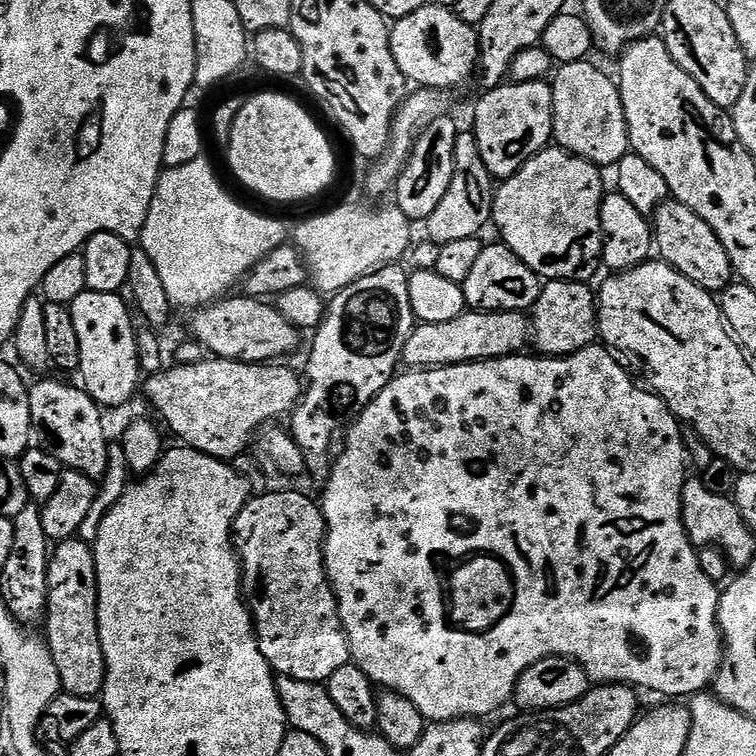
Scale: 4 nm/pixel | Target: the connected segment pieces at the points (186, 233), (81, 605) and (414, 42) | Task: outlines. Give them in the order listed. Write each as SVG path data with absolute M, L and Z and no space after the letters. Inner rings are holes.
M192 162L174 170L161 171L158 194L150 202L150 214L146 214L138 241L152 263L151 271L162 278L166 298L170 298L176 310L203 308L227 297L235 289L232 287L235 284L237 287L257 262L283 243L280 227L271 221L260 221L260 216L247 216L243 209L236 208L236 203L228 200L228 195L220 192L219 186L213 182L210 170L206 166L192 166Z
M81 538L61 540L51 549L48 559L48 603L46 643L58 666L60 687L65 692L90 698L104 690L106 662L96 613L96 553L93 545Z
M429 2L414 14L403 16L391 25L394 62L413 85L422 88L456 88L463 80L473 79L480 59L480 38L477 29L462 22L455 11L439 8Z

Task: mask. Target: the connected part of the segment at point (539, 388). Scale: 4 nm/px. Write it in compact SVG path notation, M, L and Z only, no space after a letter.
M589 346L589 347L586 347L586 348L583 348L583 349L582 349L582 350L578 350L578 351L577 351L577 352L575 352L575 353L574 353L574 354L570 354L570 355L569 355L569 356L541 356L541 355L539 355L539 354L531 354L531 355L532 355L532 356L528 356L528 355L529 355L529 354L517 354L517 355L515 355L515 356L503 356L503 357L502 357L502 358L498 358L498 359L497 359L497 360L479 360L479 361L478 361L478 362L470 362L470 363L469 363L469 364L451 364L451 365L450 365L450 366L442 366L442 367L441 367L441 368L421 368L421 369L419 369L419 370L404 370L404 371L401 371L401 372L400 372L400 373L399 373L399 374L397 374L397 375L395 375L395 376L393 376L393 378L392 378L392 381L391 381L391 382L390 382L390 383L389 383L389 384L387 384L387 386L386 386L386 387L384 387L384 389L383 389L383 390L382 390L382 394L378 394L378 395L377 395L377 396L375 396L375 397L374 397L374 399L372 399L372 400L371 400L371 401L370 401L370 403L369 403L369 404L367 404L367 405L366 405L366 407L365 407L365 408L364 408L364 412L363 412L363 414L361 414L361 415L360 415L360 416L357 416L357 417L356 417L356 419L355 419L355 421L354 421L354 423L353 423L353 424L352 424L352 425L351 425L351 427L349 427L349 428L348 428L348 429L347 429L347 432L346 432L346 435L345 435L345 436L344 436L344 437L343 437L343 440L344 440L344 439L345 439L345 440L344 440L344 449L342 449L342 450L341 450L341 452L340 452L340 457L338 457L338 456L339 456L339 452L338 452L338 455L337 455L337 456L336 456L336 457L335 457L335 460L334 460L334 463L333 463L333 464L332 464L332 465L331 465L331 468L330 468L330 471L329 471L329 473L328 473L328 478L327 478L327 481L326 481L326 483L325 483L325 484L324 484L324 485L323 485L323 488L324 488L324 487L325 487L325 488L324 488L324 500L323 500L323 499L322 499L322 511L323 511L323 513L324 513L324 527L325 527L325 529L326 529L326 535L325 535L325 538L324 538L324 568L325 568L325 569L326 569L326 570L327 570L327 571L328 571L328 580L329 580L329 581L330 581L330 582L331 582L331 583L332 583L332 592L333 592L333 593L334 593L334 595L336 595L336 605L337 605L337 606L338 606L338 610L339 610L339 611L340 611L340 621L341 621L341 622L342 622L342 626L343 626L343 627L344 627L344 632L345 632L345 633L346 633L346 635L347 635L347 636L348 636L348 650L349 650L349 653L350 653L350 660L351 660L351 663L354 663L354 664L357 664L357 666L358 666L358 667L360 667L360 669L361 669L361 670L362 670L362 674L366 674L366 678L370 678L370 679L371 679L371 680L372 680L372 683L373 683L373 685L376 685L376 686L379 686L379 687L380 687L380 688L381 688L381 689L384 689L384 690L387 690L387 691L390 691L390 692L396 692L396 693L397 693L397 694L398 694L398 695L399 695L399 696L401 696L401 697L402 697L402 698L406 698L406 699L407 699L407 700L409 700L409 701L410 701L410 702L414 702L414 706L418 706L418 710L419 710L419 711L420 711L420 712L421 712L421 713L422 713L422 714L423 714L423 715L424 715L424 718L425 718L425 721L428 721L428 722L435 722L435 721L437 721L437 720L470 720L470 719L473 719L473 718L485 718L485 717L484 717L484 716L488 716L488 715L490 715L490 714L491 714L491 712L496 712L496 711L498 711L498 710L499 710L499 708L500 708L500 707L502 707L502 706L503 706L503 704L504 704L504 703L506 703L506 702L507 702L507 700L508 700L508 703L509 703L509 701L511 701L511 700L512 700L512 699L513 699L513 697L515 697L515 694L516 694L516 683L517 683L517 682L519 682L519 681L520 681L520 676L521 676L521 675L522 675L522 673L523 673L523 672L525 672L525 670L527 670L527 668L529 668L529 667L530 667L530 666L534 666L534 662L538 662L538 661L539 661L539 660L541 660L541 659L542 659L542 658L550 658L550 657L551 657L551 656L565 656L565 657L566 657L566 658L570 658L570 659L571 659L571 660L576 660L576 661L578 661L578 662L579 662L579 663L580 663L580 665L582 665L582 666L583 666L583 668L584 668L584 669L585 669L585 670L586 670L586 674L587 674L587 675L588 675L588 679L589 679L589 681L592 681L592 682L595 682L595 683L596 683L596 684L597 684L597 685L601 685L601 684L627 684L627 685L629 685L629 686L631 686L631 687L632 687L632 688L633 688L633 689L636 689L636 690L641 690L641 689L640 689L640 688L645 688L645 690L646 690L646 691L648 691L648 692L657 692L657 694L658 694L658 695L660 695L660 696L668 696L668 697L664 697L664 698L684 698L684 697L680 697L680 696L685 696L685 698L691 698L691 697L693 697L693 696L695 696L695 695L696 695L696 693L697 693L697 692L702 692L702 691L705 691L705 689L707 689L707 688L708 688L708 687L709 687L709 685L711 685L711 684L712 684L712 683L713 683L713 681L715 681L715 678L716 678L716 676L717 676L717 675L718 675L718 673L719 673L719 672L720 672L720 663L722 663L722 662L723 662L723 660L724 660L724 638L723 638L723 636L721 636L721 635L720 635L720 593L721 593L721 589L720 589L720 588L719 588L719 587L717 587L717 585L716 585L716 584L715 584L715 583L714 583L714 581L712 581L712 579L710 579L710 577L707 577L707 576L706 576L706 574L704 574L704 573L703 573L703 572L702 572L702 567L700 567L700 565L699 565L699 558L698 558L698 556L697 556L697 553L698 553L698 552L697 552L697 549L696 549L696 548L695 548L695 547L694 547L694 545L693 545L693 542L692 542L692 540L691 540L691 539L690 539L690 537L689 537L689 536L688 536L688 535L687 535L687 534L686 534L686 530L685 530L685 529L684 529L684 523L683 523L683 522L682 522L682 490L683 490L683 489L684 489L684 482L685 482L685 480L687 480L687 479L689 479L689 476L690 476L690 457L689 457L689 455L688 455L688 445L687 445L687 443L686 443L686 437L685 437L685 438L684 438L684 436L683 436L683 434L682 434L682 433L680 433L680 428L681 428L681 429L682 429L682 424L681 424L681 421L679 421L679 420L677 420L677 419L676 419L676 415L674 415L674 414L673 414L673 412L671 412L671 411L670 411L670 409L668 409L668 407L667 407L667 406L666 406L666 402L665 402L665 401L664 401L664 400L663 400L663 398L662 398L662 397L660 397L660 396L658 396L658 395L656 395L656 393L655 393L655 392L653 392L653 391L651 391L651 390L649 390L649 389L648 389L648 388L647 388L647 387L644 387L644 386L641 386L641 385L640 385L640 384L639 384L639 383L637 383L637 384L638 384L638 385L636 385L636 384L635 384L635 382L634 382L634 381L632 381L632 379L634 379L634 376L633 376L633 373L632 373L632 372L631 372L631 371L629 371L629 369L628 369L628 368L627 368L627 367L625 367L625 365L624 365L624 364L623 364L623 363L621 363L621 361L620 361L620 360L619 360L619 359L617 359L617 357L616 357L616 356L615 356L615 355L613 355L613 353L612 353L612 352L611 352L611 351L609 351L609 349L607 349L607 348L605 348L605 347L603 347L603 346Z

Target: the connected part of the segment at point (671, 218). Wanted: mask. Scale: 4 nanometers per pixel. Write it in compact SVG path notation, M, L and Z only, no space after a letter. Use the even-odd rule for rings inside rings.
M669 198L661 204L654 214L654 248L659 259L678 270L690 282L702 286L707 292L719 294L733 283L732 263L714 230L694 214L686 205L679 204L676 199Z

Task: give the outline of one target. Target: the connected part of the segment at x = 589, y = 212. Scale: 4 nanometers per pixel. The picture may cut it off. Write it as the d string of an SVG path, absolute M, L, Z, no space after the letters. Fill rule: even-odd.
M549 146L543 152L539 152L536 156L531 156L525 164L517 170L513 176L503 181L495 189L492 197L492 218L491 223L496 224L496 228L500 231L499 239L514 254L518 254L518 258L522 258L522 262L526 262L526 266L530 266L530 270L534 270L536 275L549 280L578 280L581 282L591 281L591 276L595 274L596 267L599 269L602 264L604 255L604 235L602 234L602 222L600 221L600 207L606 195L606 187L604 188L604 180L601 169L597 165L592 164L589 160L578 158L574 154L570 154L564 148L559 146Z

